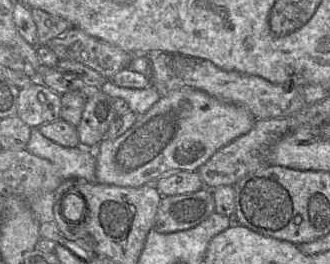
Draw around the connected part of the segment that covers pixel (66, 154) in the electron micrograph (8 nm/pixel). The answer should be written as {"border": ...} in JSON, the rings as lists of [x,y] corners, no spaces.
{"border":[[[31,128],[25,148],[29,153],[51,162],[62,180],[82,178],[96,183],[96,151],[80,147],[63,147],[42,136],[38,128]]]}

